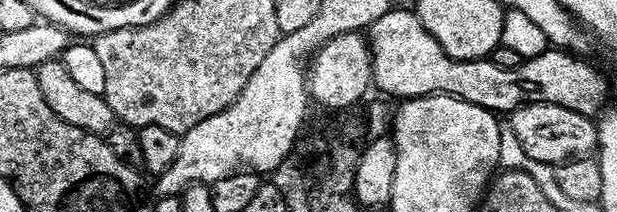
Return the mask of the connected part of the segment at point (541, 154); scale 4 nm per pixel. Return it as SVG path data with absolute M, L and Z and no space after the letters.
M526 105L510 114L509 123L513 131L517 131L517 139L521 139L525 155L529 155L529 159L537 159L537 163L558 167L567 161L586 158L599 148L598 124L592 118L565 107Z

